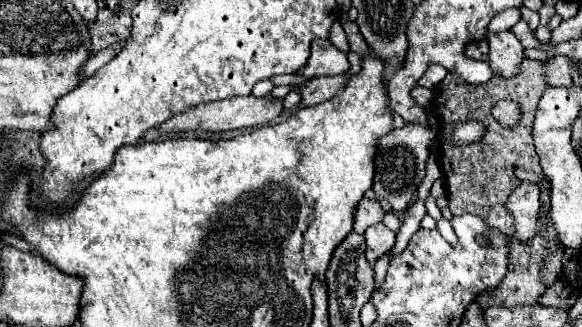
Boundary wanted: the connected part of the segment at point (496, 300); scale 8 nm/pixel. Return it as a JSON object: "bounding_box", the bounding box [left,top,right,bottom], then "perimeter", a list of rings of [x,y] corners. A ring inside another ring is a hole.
{"bounding_box":[480,219,558,307],"perimeter":[[[548,219],[548,227],[544,229],[544,233],[538,233],[534,237],[534,241],[530,245],[522,245],[522,243],[512,243],[512,251],[510,251],[510,273],[506,275],[506,279],[492,291],[480,295],[480,303],[482,307],[514,307],[514,305],[536,305],[538,303],[538,297],[546,291],[544,283],[540,281],[540,263],[544,259],[544,255],[548,253],[548,247],[546,243],[556,243],[558,237],[556,237],[556,231],[554,231],[554,225],[552,221]]]}

